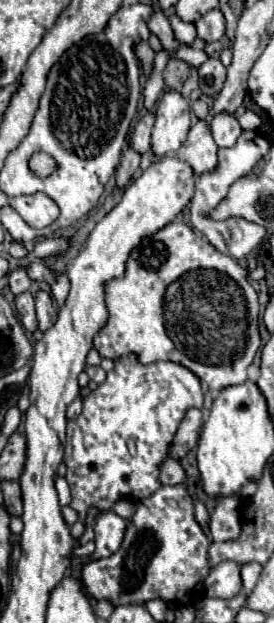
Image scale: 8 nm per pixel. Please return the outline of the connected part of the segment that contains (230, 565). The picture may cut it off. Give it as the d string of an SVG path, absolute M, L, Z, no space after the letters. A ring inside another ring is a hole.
M223 561L211 567L211 573L205 579L207 597L221 597L229 599L241 593L241 575L239 565L235 561Z

